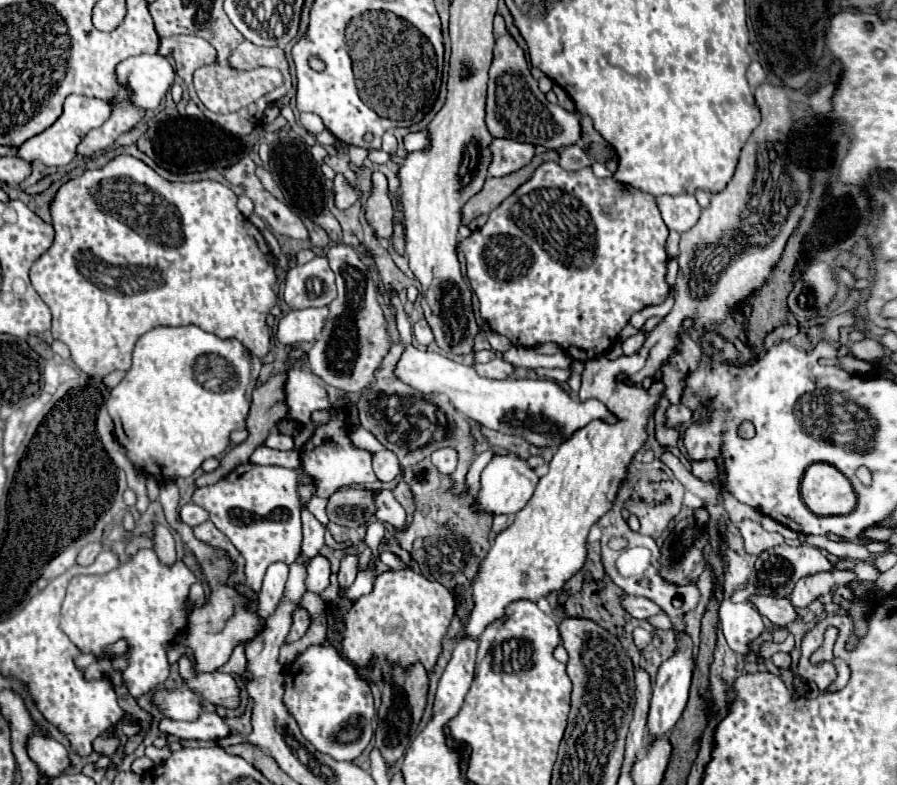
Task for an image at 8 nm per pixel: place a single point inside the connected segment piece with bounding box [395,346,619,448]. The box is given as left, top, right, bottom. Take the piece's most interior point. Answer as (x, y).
(540, 411)

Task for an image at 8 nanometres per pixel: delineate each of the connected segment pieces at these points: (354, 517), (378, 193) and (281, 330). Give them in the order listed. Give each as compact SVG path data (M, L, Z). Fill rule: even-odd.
M365 488L337 490L337 494L333 494L327 504L329 520L347 528L365 526L375 516L375 512L377 508L373 492Z
M381 172L371 176L371 194L365 202L365 220L373 228L377 238L393 236L393 206L387 194L387 180Z
M305 308L305 310L291 310L285 314L277 324L275 338L283 346L297 346L303 342L313 342L321 332L321 326L327 318L327 308Z

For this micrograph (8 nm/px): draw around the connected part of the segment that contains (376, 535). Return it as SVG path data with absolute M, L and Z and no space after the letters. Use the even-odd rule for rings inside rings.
M373 522L373 524L367 526L367 538L365 538L365 542L367 542L367 546L373 550L375 558L379 558L377 546L379 546L379 542L381 542L381 538L383 538L381 532L383 532L383 524L381 524L381 522Z

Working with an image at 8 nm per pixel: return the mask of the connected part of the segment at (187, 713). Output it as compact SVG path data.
M189 688L157 690L151 696L151 704L171 720L195 720L201 712L201 698Z

